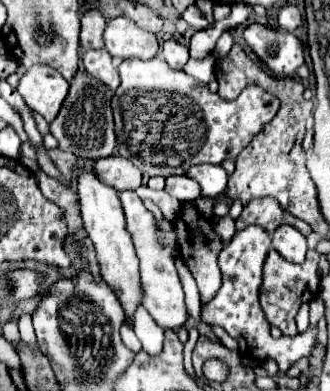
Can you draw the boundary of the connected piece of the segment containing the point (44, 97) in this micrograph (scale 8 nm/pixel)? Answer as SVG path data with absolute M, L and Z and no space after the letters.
M34 65L22 75L18 93L32 111L40 113L46 121L52 121L68 95L68 81L48 65Z

